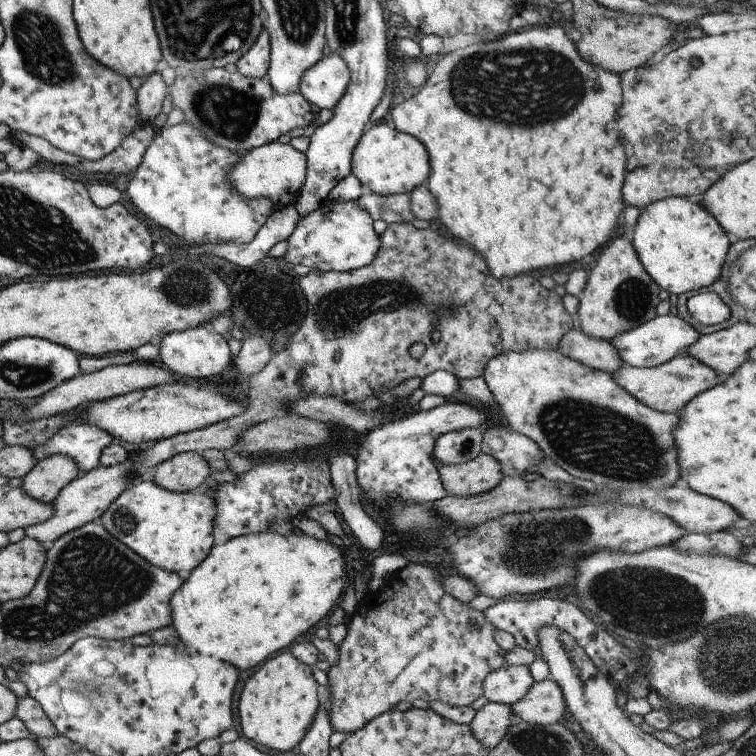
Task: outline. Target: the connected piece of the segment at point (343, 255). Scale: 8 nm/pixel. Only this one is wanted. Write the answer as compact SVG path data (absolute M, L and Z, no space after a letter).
M356 200L340 206L325 204L302 216L287 241L284 260L293 267L303 264L314 271L351 272L370 264L380 249L380 235L374 231L372 216Z

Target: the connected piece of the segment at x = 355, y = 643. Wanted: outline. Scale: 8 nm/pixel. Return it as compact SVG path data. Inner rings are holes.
M412 562L405 568L394 572L389 578L386 579L388 584L379 586L375 589L371 589L371 594L363 598L357 606L355 613L351 615L350 624L347 625L347 634L344 640L340 642L339 651L340 658L338 664L330 666L331 670L328 671L328 683L330 689L331 712L330 718L331 728L333 732L341 733L354 733L359 729L362 729L364 725L368 724L370 720L373 720L376 716L390 711L391 708L397 706L400 702L414 702L416 699L428 701L432 704L444 704L452 707L469 706L475 700L482 697L482 682L486 679L486 676L500 668L505 666L506 651L504 651L496 642L494 642L494 632L496 632L495 626L492 626L492 622L486 620L486 616L480 612L480 610L472 610L472 608L466 607L466 603L462 603L460 600L450 596L448 592L442 588L441 574L432 570L430 566L424 566L424 564Z

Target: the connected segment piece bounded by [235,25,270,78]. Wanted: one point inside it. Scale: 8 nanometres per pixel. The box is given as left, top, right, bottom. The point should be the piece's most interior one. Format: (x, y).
(255, 64)

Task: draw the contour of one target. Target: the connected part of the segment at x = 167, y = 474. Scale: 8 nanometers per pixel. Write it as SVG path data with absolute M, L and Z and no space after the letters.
M189 451L157 465L150 477L164 490L186 493L201 489L210 480L210 472L200 453Z

